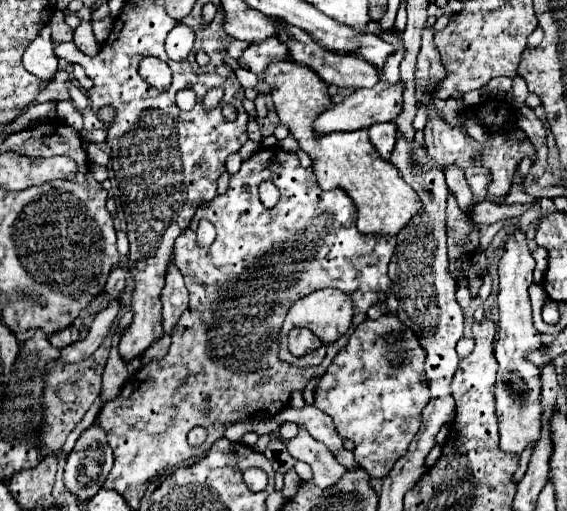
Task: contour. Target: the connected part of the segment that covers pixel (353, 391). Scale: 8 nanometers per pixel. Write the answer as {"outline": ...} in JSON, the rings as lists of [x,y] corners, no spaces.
{"outline":[[[383,314],[377,320],[361,322],[351,334],[347,346],[339,350],[327,372],[319,378],[313,392],[313,406],[333,418],[333,424],[341,438],[355,442],[355,460],[371,478],[385,478],[397,458],[405,454],[413,436],[421,426],[421,412],[429,402],[429,384],[425,382],[425,350],[411,328],[407,328],[395,314]]]}

